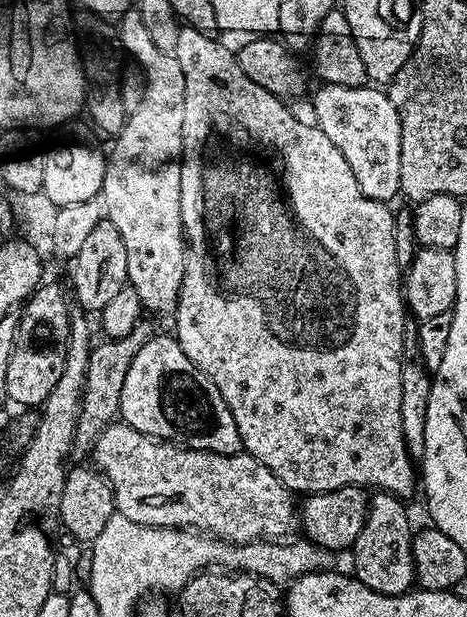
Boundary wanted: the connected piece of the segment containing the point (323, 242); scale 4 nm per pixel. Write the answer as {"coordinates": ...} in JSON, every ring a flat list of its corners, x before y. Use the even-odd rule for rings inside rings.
{"coordinates":[[180,25,179,35,177,36,177,48,174,52,177,64,181,64,181,72,187,70,187,79,185,80,185,90,203,90,203,94,199,94,199,98,203,98,203,102,207,102,207,118,211,118,211,130,215,130,215,138,211,138,211,150,215,150,215,158,211,158,211,166,207,166,207,206,209,212,211,208,223,210,225,218,227,212,233,212,233,202,243,202,243,282,239,282,239,274,235,274,235,278,231,278,231,274,227,274,227,270,223,270,223,257,214,256,213,268,215,282,211,282,207,287,195,286,189,292,184,292,179,295,179,303,181,310,173,311,173,334,181,334,181,341,178,342,183,352,189,352,189,360,193,363,201,373,210,379,211,383,217,388,217,392,221,392,221,396,225,400,225,404,229,408,229,412,237,414,237,428,241,428,241,418,243,414,257,414,257,418,261,418,263,424,263,436,261,442,257,442,257,446,248,446,245,434,241,436,244,451,253,455,259,463,265,464,270,471,277,476,280,483,290,490,293,486,307,486,308,494,320,494,321,492,333,492,337,488,345,488,346,486,362,486,364,488,374,488,376,491,384,494,394,494,395,497,402,500,409,499,411,493,417,490,417,470,413,465,413,459,407,453,407,441,403,435,401,428,401,364,403,363,403,331,405,323,403,323,403,314,405,315,405,294,401,289,401,266,395,263,395,218,391,215,391,206,373,200,369,196,365,196,359,188,357,182,353,180,353,172,349,168,349,164,345,164,345,156,341,156,341,152,337,152,337,148,333,148,329,136,325,136,325,132,321,132,318,128,306,127,303,123,302,117,290,114,286,110,284,99,277,94,271,94,265,88,261,88,261,84,253,84,253,80,249,80,249,76,245,76,245,72,241,72,239,67,238,57,233,53,232,47,224,44,222,41,203,36,201,33,194,30,189,25]]}

